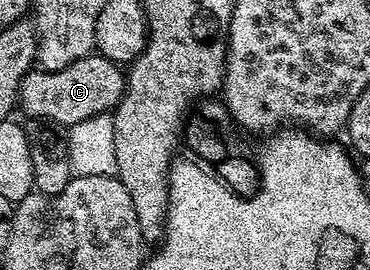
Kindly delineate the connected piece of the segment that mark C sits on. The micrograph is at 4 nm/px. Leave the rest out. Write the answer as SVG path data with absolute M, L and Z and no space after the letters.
M92 52L81 60L73 60L73 64L60 70L32 68L23 77L17 106L31 120L42 120L59 128L70 128L81 124L81 120L114 111L124 89L124 71L104 54Z

